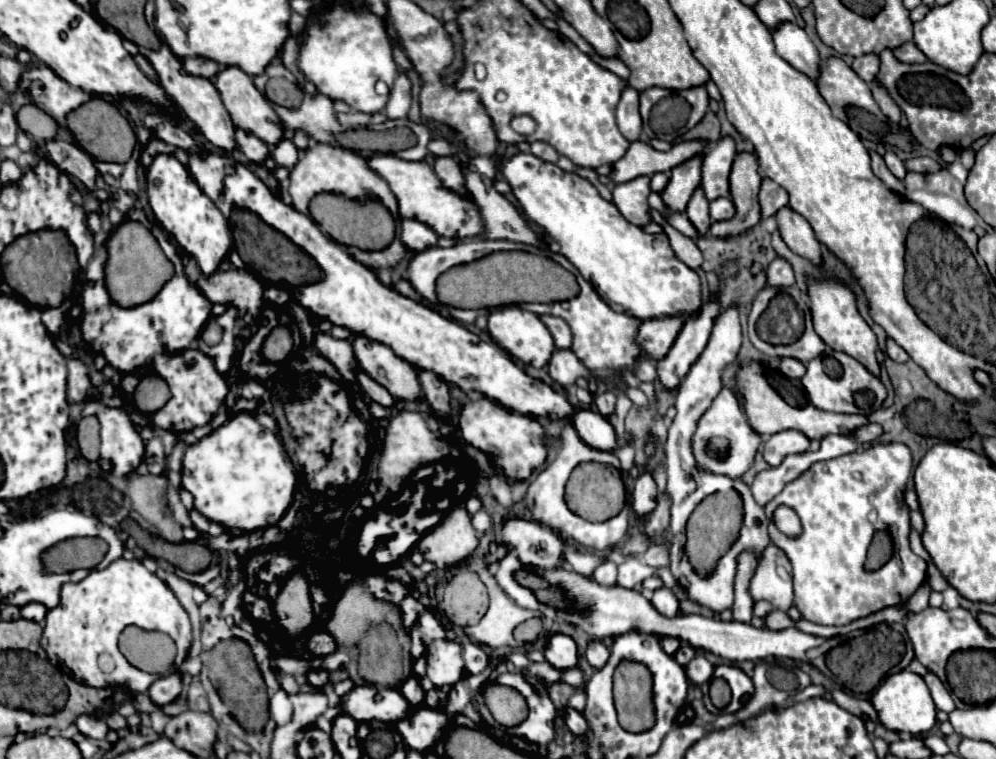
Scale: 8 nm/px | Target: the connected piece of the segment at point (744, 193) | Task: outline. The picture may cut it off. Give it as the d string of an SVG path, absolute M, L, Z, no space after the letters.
M739 152L731 170L731 198L737 214L729 222L713 222L711 236L739 236L761 220L761 206L757 200L761 174L753 152Z

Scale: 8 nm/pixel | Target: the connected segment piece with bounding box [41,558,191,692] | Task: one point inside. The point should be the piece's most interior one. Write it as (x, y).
(92, 613)

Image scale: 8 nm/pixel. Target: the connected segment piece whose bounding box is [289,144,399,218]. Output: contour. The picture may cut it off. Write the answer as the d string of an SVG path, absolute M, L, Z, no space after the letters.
M315 144L313 148L307 148L291 170L289 194L293 198L295 210L309 214L311 196L315 196L319 192L339 192L343 196L351 196L351 200L367 200L367 196L375 196L377 200L383 200L383 204L395 218L399 218L397 216L397 198L389 190L387 182L367 166L367 160L363 156L359 156L351 150L343 150L339 146Z

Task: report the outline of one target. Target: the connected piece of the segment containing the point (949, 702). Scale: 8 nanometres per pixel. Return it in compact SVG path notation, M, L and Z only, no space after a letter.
M927 674L925 676L925 682L927 682L927 686L929 686L929 692L931 692L931 696L933 696L933 702L935 702L935 706L939 708L939 710L943 710L943 712L953 712L955 710L955 702L953 702L953 698L951 698L951 694L947 692L947 688L941 684L941 680L935 676L935 674Z

